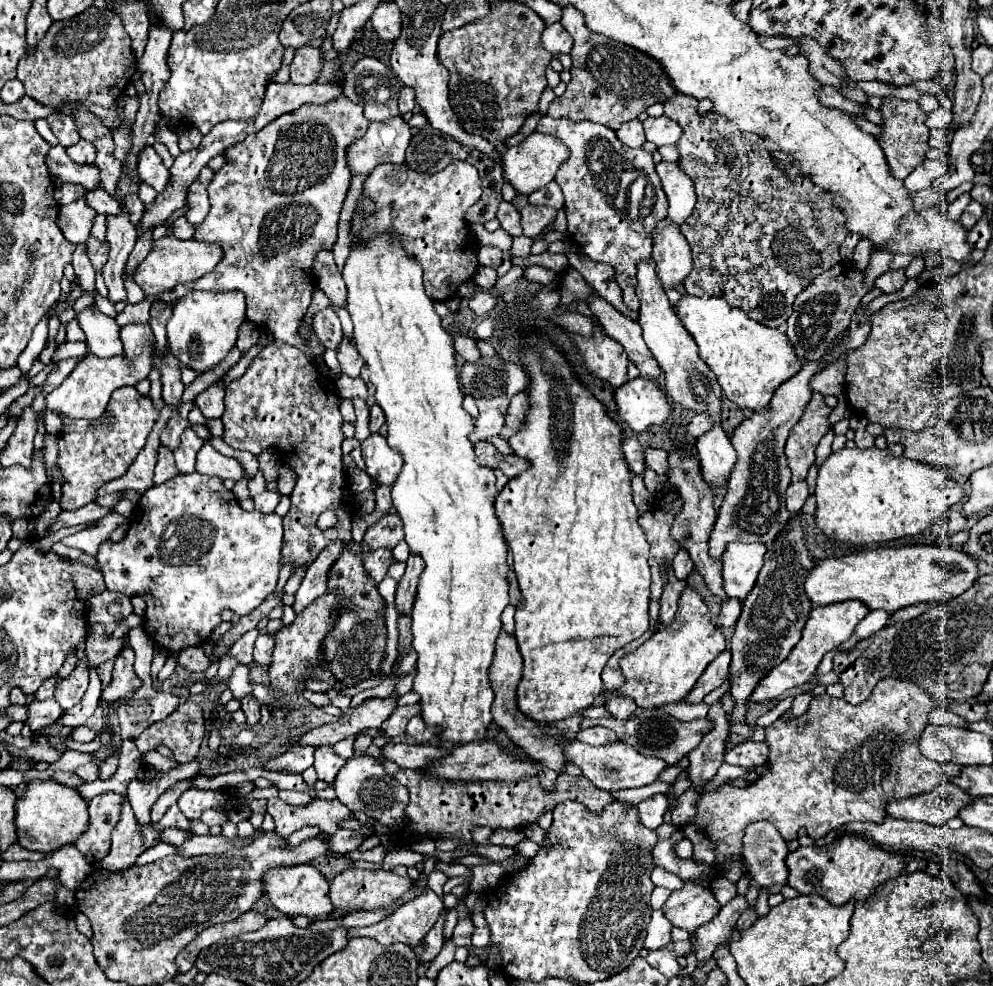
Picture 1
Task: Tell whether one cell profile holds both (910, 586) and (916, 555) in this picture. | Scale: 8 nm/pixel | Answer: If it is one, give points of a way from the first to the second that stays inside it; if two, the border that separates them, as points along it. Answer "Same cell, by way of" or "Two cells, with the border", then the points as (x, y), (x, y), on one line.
Same cell, by way of (913, 581), (924, 553), (918, 550)

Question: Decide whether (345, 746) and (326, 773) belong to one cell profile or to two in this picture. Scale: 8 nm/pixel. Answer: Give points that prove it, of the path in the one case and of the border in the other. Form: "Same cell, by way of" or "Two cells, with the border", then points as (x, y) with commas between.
Two cells, with the border (330, 746), (332, 748), (332, 751), (336, 753), (336, 755), (339, 755), (340, 757), (343, 757), (347, 760)

